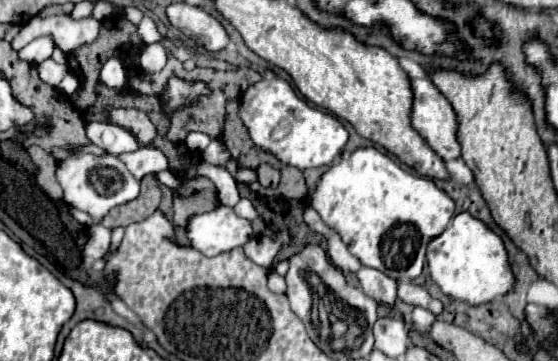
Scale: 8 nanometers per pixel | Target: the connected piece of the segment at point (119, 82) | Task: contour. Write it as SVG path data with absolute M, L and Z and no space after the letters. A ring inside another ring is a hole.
M111 58L101 68L101 82L109 88L125 88L127 84L127 66L119 58Z

